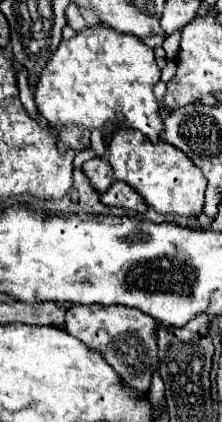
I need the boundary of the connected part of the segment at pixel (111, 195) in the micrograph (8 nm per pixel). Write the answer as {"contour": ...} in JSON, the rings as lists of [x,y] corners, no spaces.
{"contour":[[[121,180],[113,182],[111,188],[105,194],[101,194],[101,202],[107,204],[107,206],[121,206],[121,208],[127,208],[127,210],[135,210],[135,212],[141,212],[141,214],[147,210],[147,204],[141,198],[141,194]]]}

